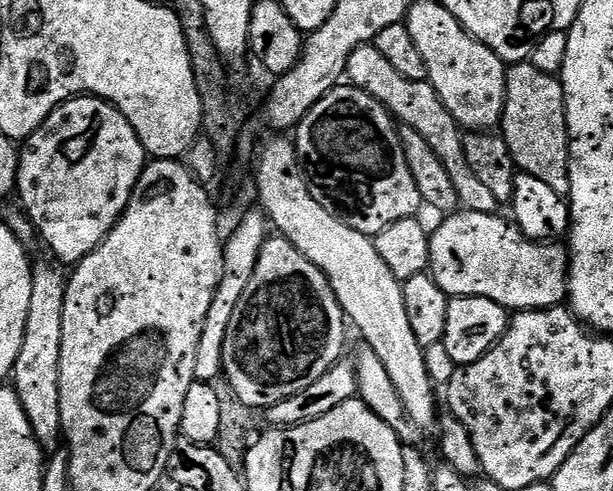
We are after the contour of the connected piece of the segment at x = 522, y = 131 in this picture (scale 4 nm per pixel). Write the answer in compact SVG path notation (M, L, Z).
M531 62L514 64L506 72L506 102L502 139L525 176L546 182L554 194L567 197L570 190L568 123L564 109L564 86L555 75L538 70Z

